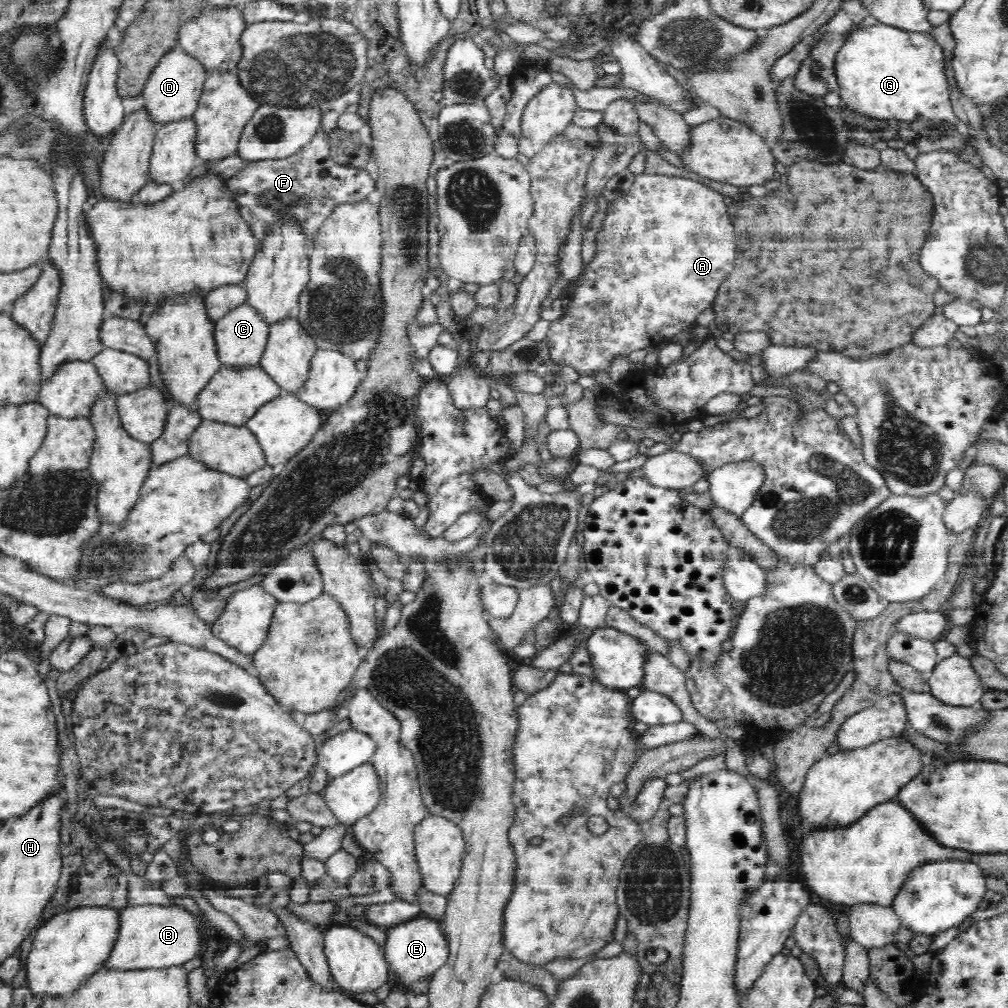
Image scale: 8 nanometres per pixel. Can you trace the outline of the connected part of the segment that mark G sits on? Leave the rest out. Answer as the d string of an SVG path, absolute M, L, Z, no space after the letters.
M884 23L867 26L851 33L848 40L844 43L844 46L838 51L835 60L835 73L837 76L837 83L839 84L839 95L842 100L842 105L846 106L846 108L871 116L875 119L875 122L876 120L895 119L900 120L903 123L908 120L911 123L930 125L933 122L940 122L942 120L947 120L947 122L954 121L958 130L964 133L964 130L968 130L968 127L965 124L962 124L954 114L951 103L951 94L949 91L948 71L949 64L945 61L944 47L931 34L928 32L914 32L913 30L906 30Z

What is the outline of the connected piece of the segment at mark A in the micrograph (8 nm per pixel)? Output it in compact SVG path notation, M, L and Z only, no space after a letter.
M646 173L638 175L626 196L609 204L603 230L597 234L596 238L597 253L593 262L586 268L586 278L579 284L571 299L565 302L562 317L551 322L546 337L550 343L550 362L556 367L569 364L575 366L581 375L592 375L596 368L609 366L614 355L628 355L633 350L662 345L691 325L696 320L696 316L712 304L720 285L730 272L734 271L733 267L736 265L737 237L730 221L728 208L721 194L698 181L668 175L646 175Z

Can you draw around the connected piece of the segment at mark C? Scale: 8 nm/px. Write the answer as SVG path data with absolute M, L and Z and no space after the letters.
M247 302L227 312L216 321L216 345L221 362L228 366L258 364L268 346L270 326L265 316Z

